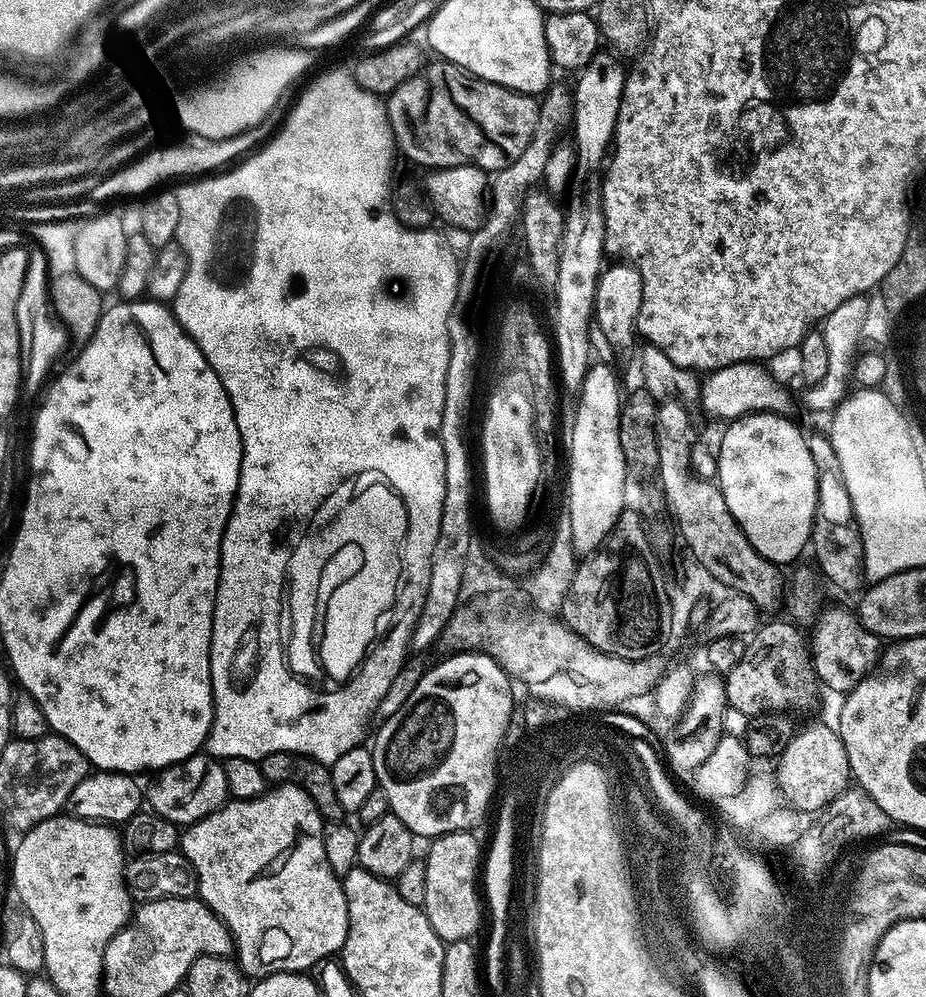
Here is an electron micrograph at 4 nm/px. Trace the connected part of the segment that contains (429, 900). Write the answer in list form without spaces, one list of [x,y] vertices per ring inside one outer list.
[[[475,831],[447,832],[435,837],[424,860],[426,870],[426,898],[423,910],[434,934],[445,942],[472,940],[480,928],[482,912],[482,888],[478,881],[482,876],[482,846]]]

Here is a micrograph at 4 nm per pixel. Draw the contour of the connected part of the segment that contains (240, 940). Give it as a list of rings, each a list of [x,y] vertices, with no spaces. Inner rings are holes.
[[[281,784],[267,791],[263,796],[253,798],[253,800],[229,799],[228,803],[221,806],[216,812],[211,812],[206,818],[196,820],[187,825],[180,832],[179,851],[192,864],[196,872],[196,891],[199,899],[204,905],[219,918],[223,920],[224,927],[228,929],[234,945],[234,956],[238,961],[238,967],[245,976],[249,978],[263,978],[273,976],[279,972],[307,973],[308,968],[315,969],[321,962],[341,951],[346,942],[348,933],[348,907],[346,906],[346,894],[341,877],[337,876],[335,870],[326,862],[326,846],[324,845],[324,825],[326,821],[321,816],[316,803],[309,798],[305,792],[293,784]]]

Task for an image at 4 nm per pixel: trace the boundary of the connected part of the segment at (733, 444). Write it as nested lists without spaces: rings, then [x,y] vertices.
[[[754,412],[731,421],[720,440],[716,474],[726,506],[749,539],[750,546],[773,566],[791,565],[809,547],[816,522],[816,458],[800,428],[787,415],[778,412]]]

